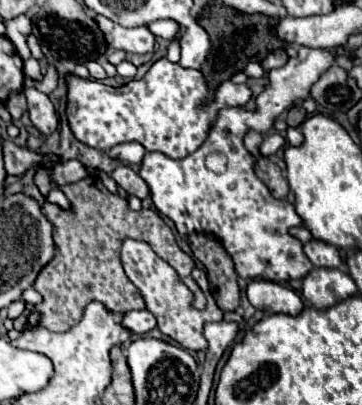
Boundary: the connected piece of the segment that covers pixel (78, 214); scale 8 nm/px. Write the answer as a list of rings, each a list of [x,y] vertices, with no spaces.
[[[87,176],[79,182],[59,186],[59,190],[63,190],[63,194],[69,198],[73,210],[63,212],[59,206],[49,202],[43,206],[45,216],[53,224],[55,256],[39,272],[33,284],[33,288],[43,296],[43,302],[31,308],[31,312],[39,314],[41,326],[53,332],[67,332],[81,320],[83,308],[89,300],[99,300],[117,314],[145,308],[139,290],[135,288],[135,284],[131,284],[119,260],[119,250],[125,238],[147,242],[155,250],[155,254],[167,260],[177,270],[181,280],[191,288],[191,292],[195,294],[193,306],[199,310],[205,306],[205,296],[191,278],[191,270],[195,268],[193,258],[177,246],[173,230],[155,210],[141,208],[139,212],[133,212],[127,206],[125,198],[121,198],[119,194],[111,194],[97,176]]]

